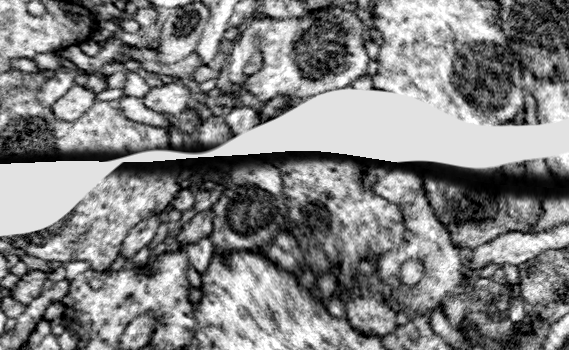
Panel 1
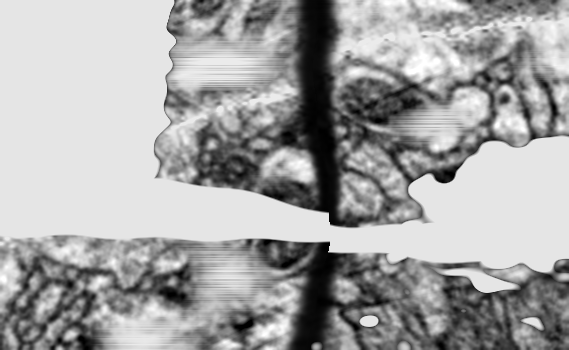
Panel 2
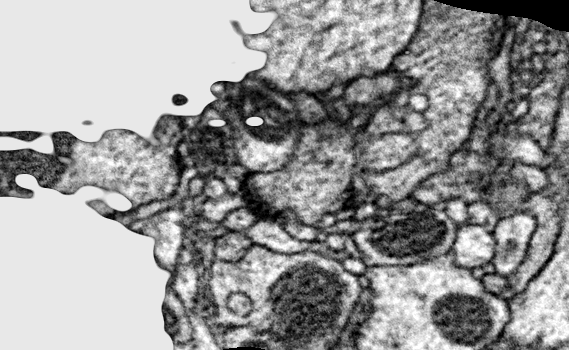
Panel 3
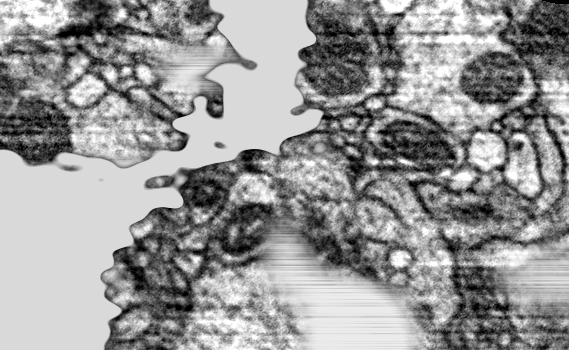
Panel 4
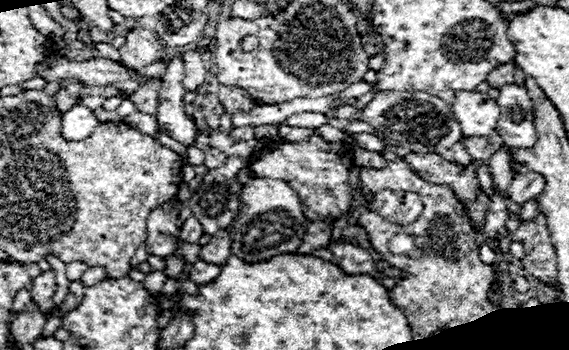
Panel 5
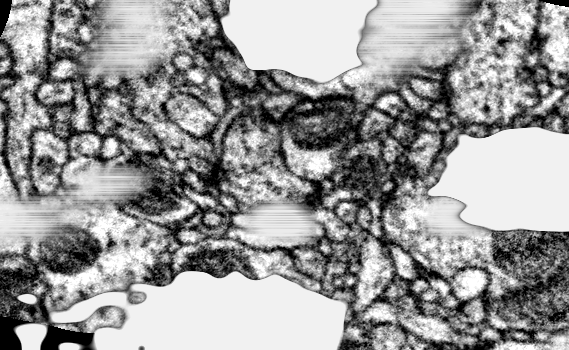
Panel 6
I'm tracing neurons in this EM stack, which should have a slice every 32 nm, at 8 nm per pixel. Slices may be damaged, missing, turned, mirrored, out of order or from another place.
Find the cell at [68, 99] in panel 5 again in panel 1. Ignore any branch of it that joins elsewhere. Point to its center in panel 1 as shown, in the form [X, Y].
[54, 88]

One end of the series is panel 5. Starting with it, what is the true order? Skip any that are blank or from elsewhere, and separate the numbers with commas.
5, 6, 3, 4, 2, 1

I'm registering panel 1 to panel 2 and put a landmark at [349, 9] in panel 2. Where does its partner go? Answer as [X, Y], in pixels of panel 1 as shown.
[396, 24]

